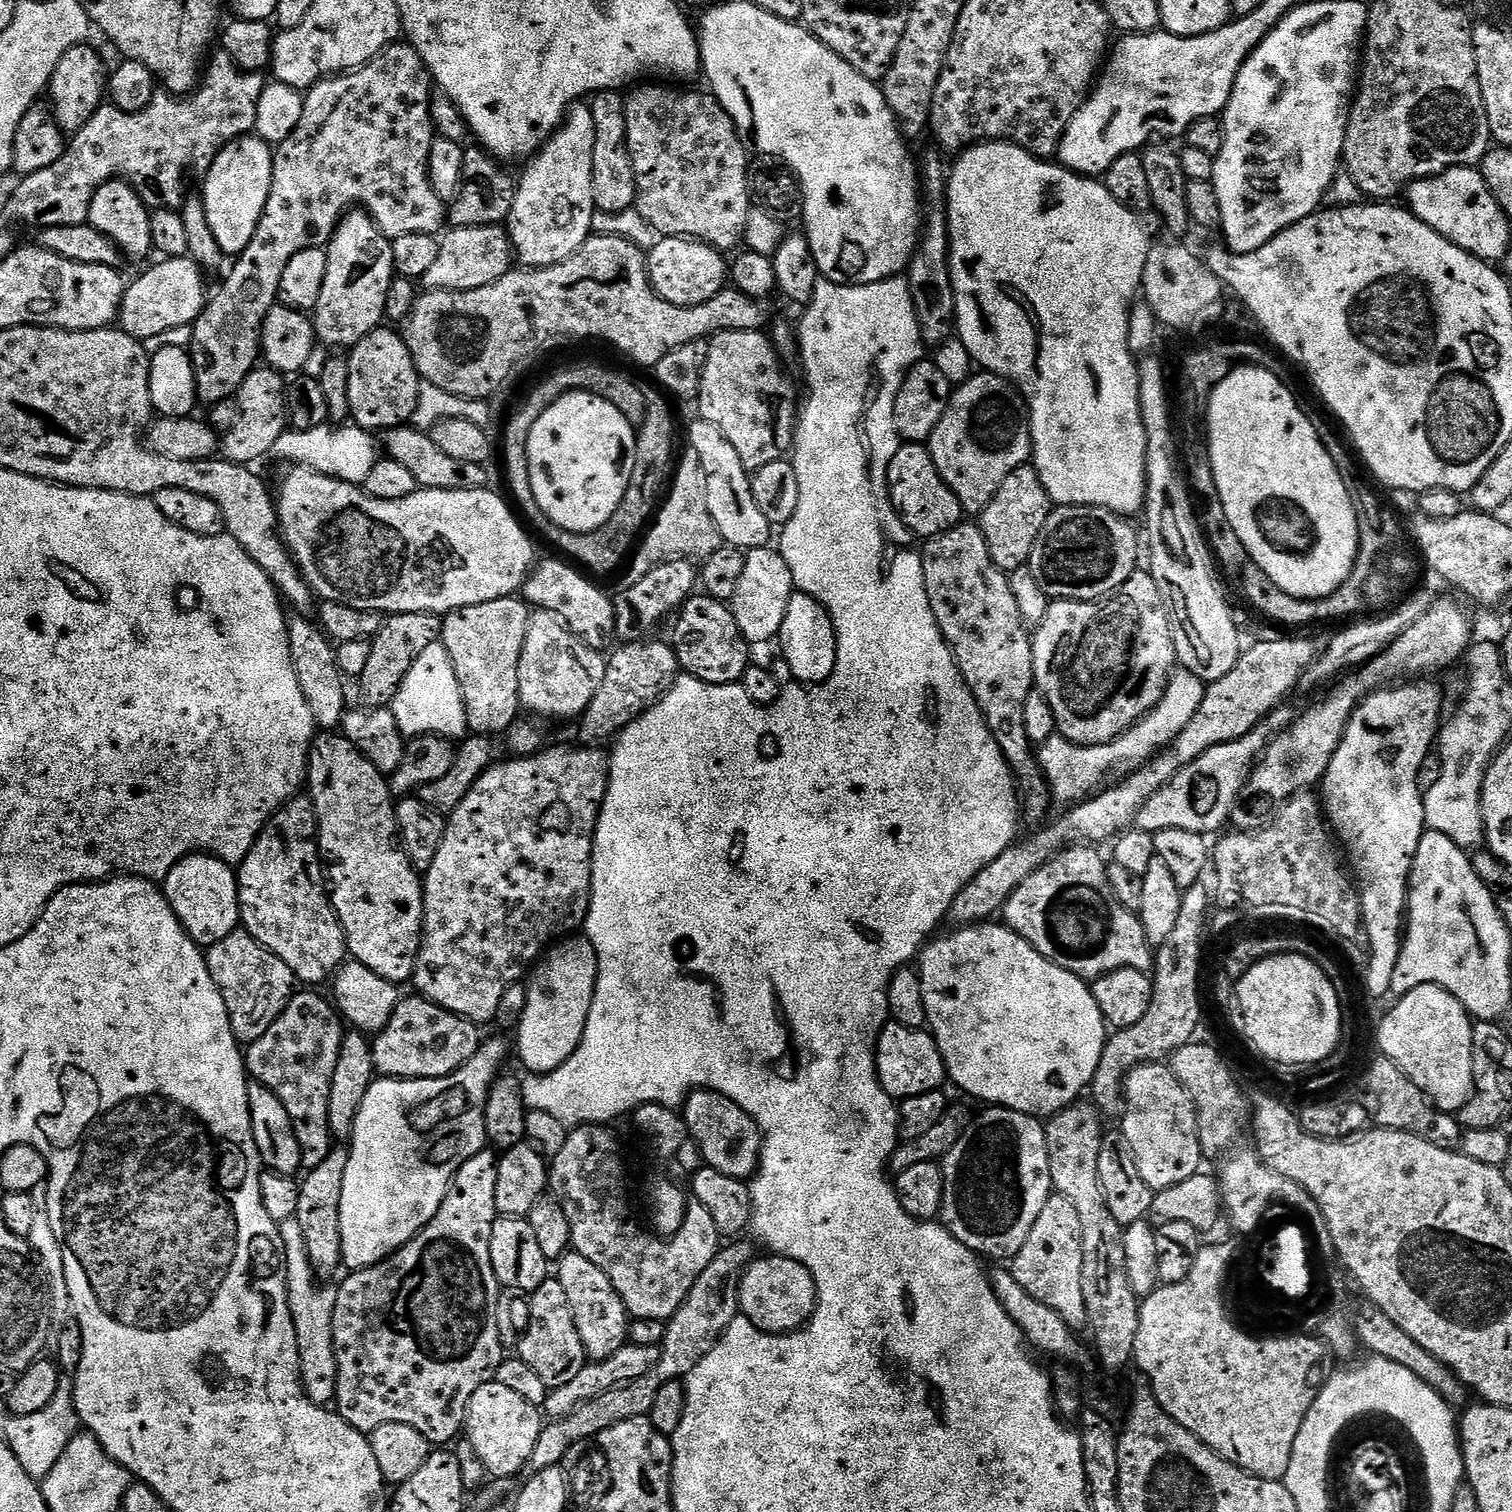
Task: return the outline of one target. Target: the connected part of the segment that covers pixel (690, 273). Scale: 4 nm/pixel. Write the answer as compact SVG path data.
M666 236L658 242L658 246L650 249L646 256L648 265L648 277L652 279L652 289L666 302L674 306L698 306L702 302L710 302L724 289L726 281L730 276L730 264L726 259L725 253L719 248L712 247L711 244L704 244L695 238L685 238L683 236Z

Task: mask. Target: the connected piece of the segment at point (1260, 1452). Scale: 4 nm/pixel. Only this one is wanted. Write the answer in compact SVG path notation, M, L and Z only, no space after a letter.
M1208 1244L1201 1247L1199 1254L1194 1258L1194 1266L1186 1278L1177 1284L1166 1284L1157 1287L1150 1295L1143 1297L1140 1306L1140 1317L1138 1318L1138 1338L1134 1342L1134 1364L1144 1371L1147 1383L1150 1385L1152 1393L1156 1395L1156 1401L1190 1434L1194 1434L1206 1446L1210 1446L1220 1456L1226 1457L1232 1464L1236 1464L1252 1476L1257 1476L1263 1480L1283 1481L1286 1470L1290 1466L1290 1454L1294 1450L1294 1438L1298 1438L1298 1430L1302 1430L1302 1420L1306 1418L1307 1411L1316 1398L1318 1385L1325 1375L1324 1363L1330 1360L1330 1352L1323 1339L1311 1340L1308 1334L1301 1336L1285 1336L1282 1340L1275 1340L1268 1345L1260 1345L1253 1340L1244 1340L1241 1332L1234 1331L1234 1325L1228 1324L1224 1312L1220 1312L1218 1302L1218 1286L1220 1284L1220 1272L1225 1270L1225 1261L1234 1253L1234 1248L1228 1244Z

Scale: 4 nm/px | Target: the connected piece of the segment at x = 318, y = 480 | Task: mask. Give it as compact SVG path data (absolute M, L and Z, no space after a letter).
M292 466L289 468L292 469L280 480L280 489L277 491L275 489L274 492L278 527L280 535L284 538L284 545L288 547L288 553L294 557L301 576L308 583L309 589L321 601L333 600L342 606L350 606L354 610L366 610L367 612L379 612L381 614L398 612L447 614L466 606L478 606L482 602L494 602L494 598L516 596L523 589L524 581L528 579L528 573L534 567L537 556L535 550L532 549L531 538L524 533L525 525L523 523L520 525L516 521L517 513L515 511L512 513L508 509L507 502L498 493L488 492L487 487L475 488L474 490L420 488L409 496L381 498L369 496L363 487L335 480L332 476L323 476L320 472L315 472L313 468L307 466Z

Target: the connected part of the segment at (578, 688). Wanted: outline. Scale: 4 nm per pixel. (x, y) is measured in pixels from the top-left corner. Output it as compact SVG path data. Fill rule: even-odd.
M543 610L533 611L528 617L526 642L522 642L522 654L518 662L521 709L545 721L583 716L594 694L598 694L602 678L606 678L607 665L607 659L597 649L583 644L559 616Z

